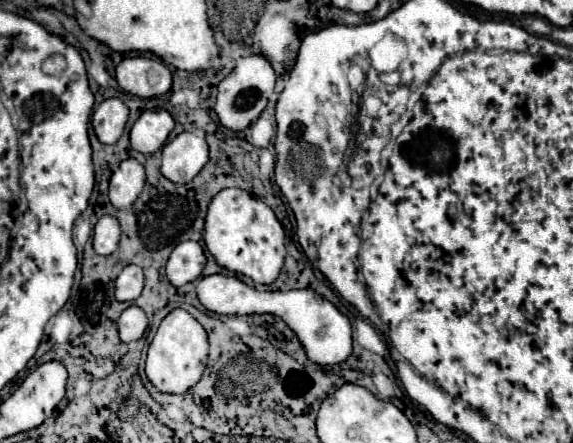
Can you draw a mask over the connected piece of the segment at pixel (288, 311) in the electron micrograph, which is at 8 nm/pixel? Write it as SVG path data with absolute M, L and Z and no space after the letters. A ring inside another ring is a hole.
M209 275L201 277L197 285L197 297L203 307L219 315L251 315L251 313L271 313L281 317L299 337L305 347L307 357L317 365L343 363L353 351L351 323L339 313L339 309L315 293L313 289L293 289L293 291L257 291L249 287L235 275Z

